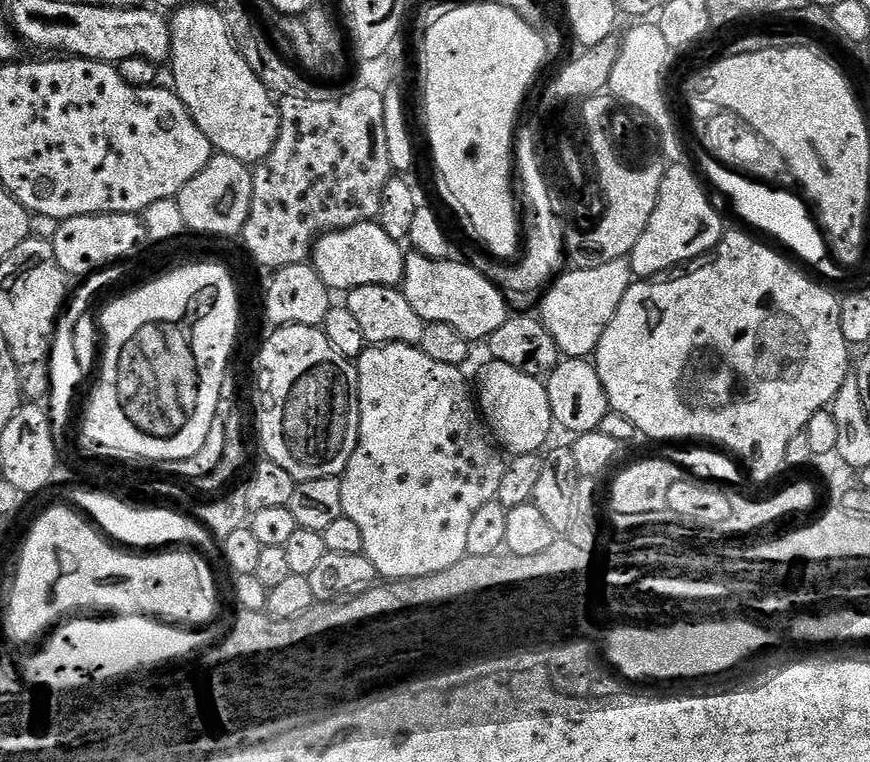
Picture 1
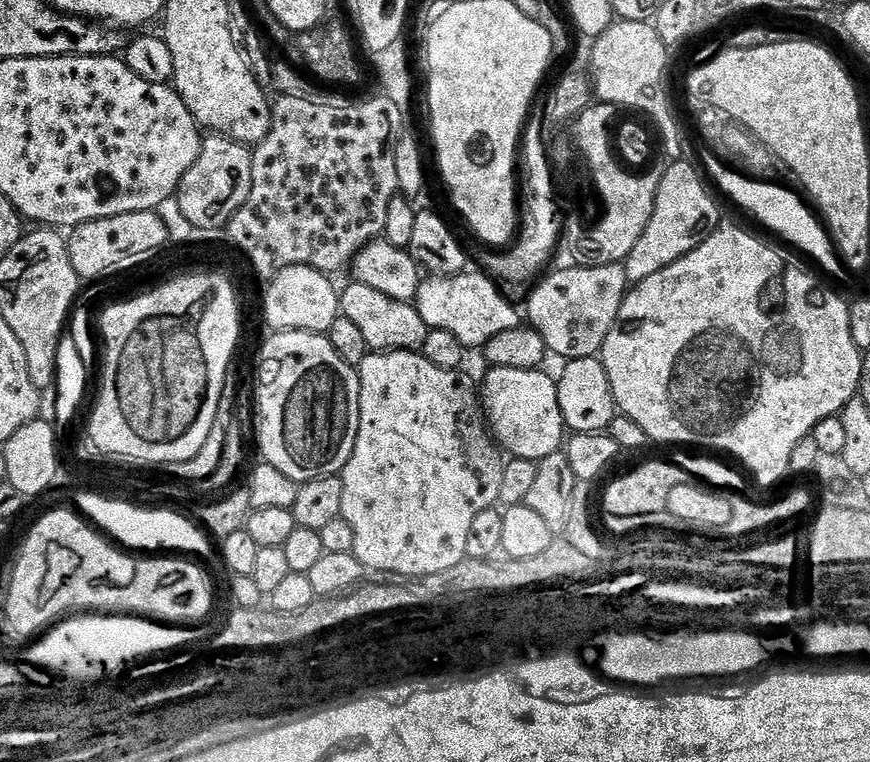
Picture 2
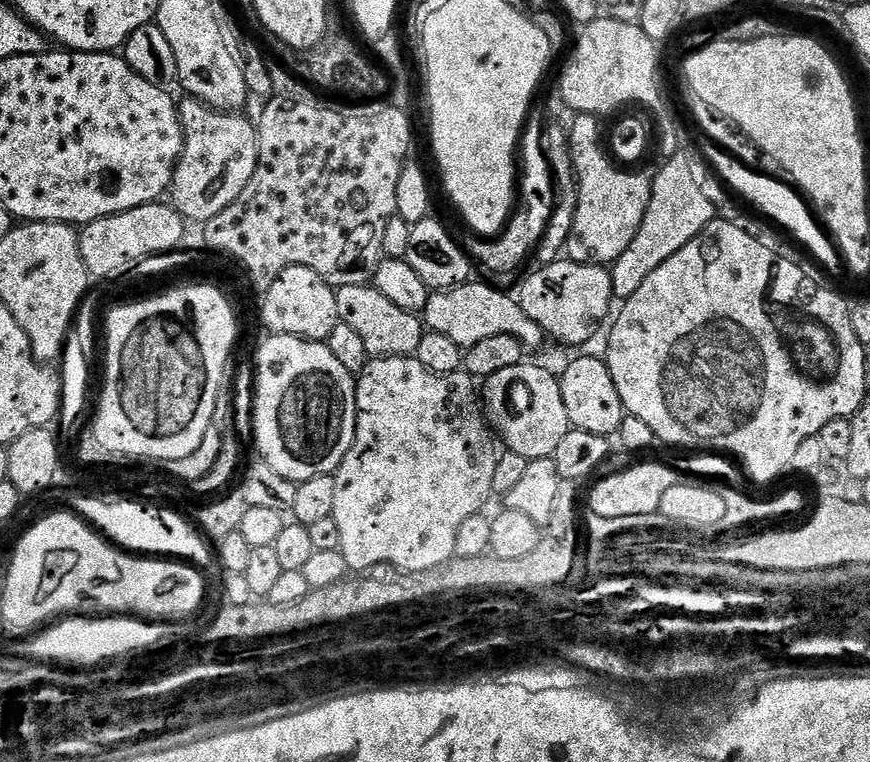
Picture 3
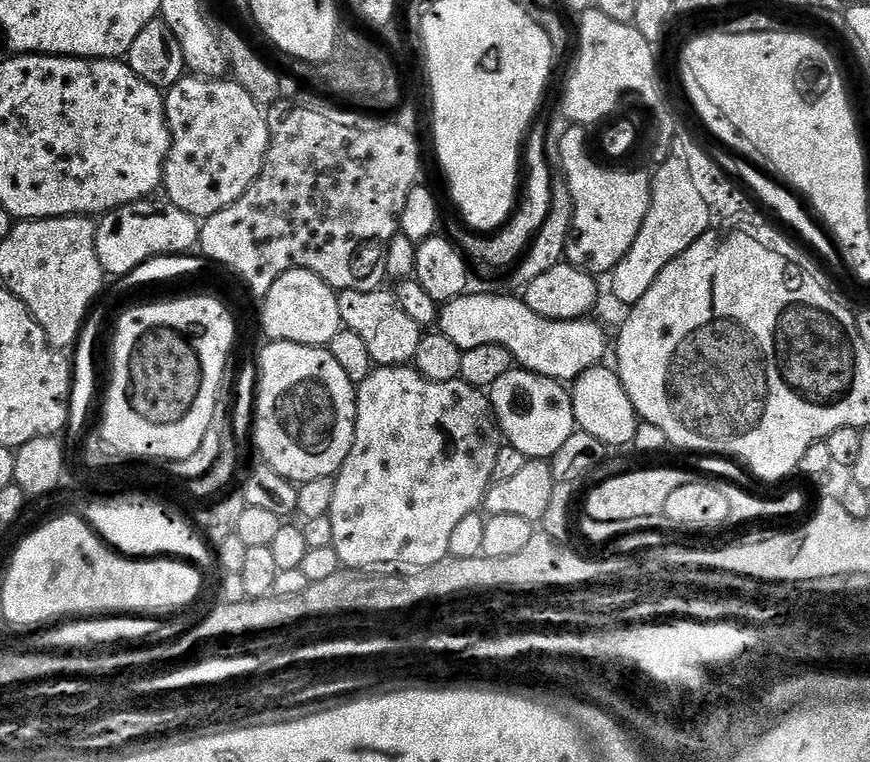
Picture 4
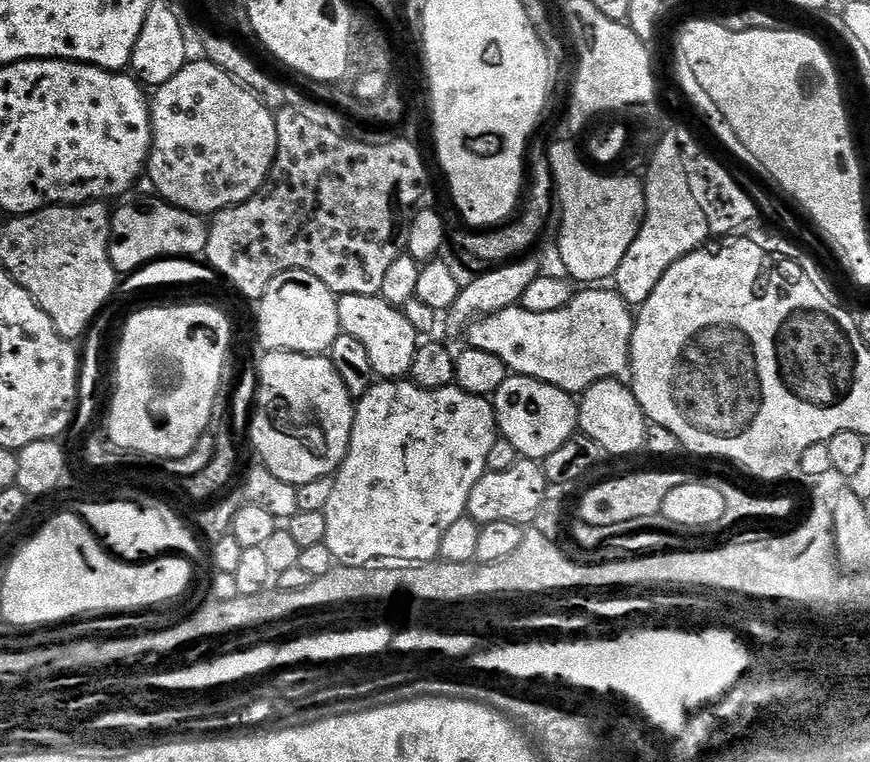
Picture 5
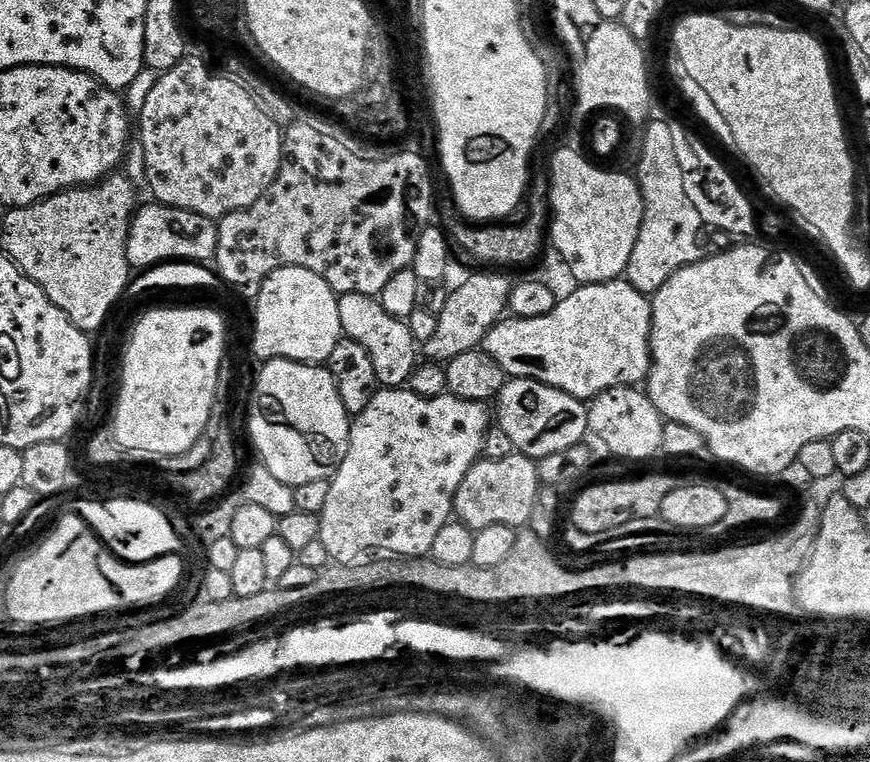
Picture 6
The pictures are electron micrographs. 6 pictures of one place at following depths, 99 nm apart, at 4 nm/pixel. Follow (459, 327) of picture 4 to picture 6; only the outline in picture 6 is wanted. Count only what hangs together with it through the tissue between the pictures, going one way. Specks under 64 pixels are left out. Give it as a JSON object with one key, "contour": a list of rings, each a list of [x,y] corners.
{"contour":[[[621,278],[618,280],[611,280],[610,282],[606,282],[605,284],[585,284],[583,286],[573,287],[573,292],[569,294],[568,297],[557,299],[556,305],[554,306],[554,310],[550,310],[550,314],[542,314],[542,318],[505,318],[500,321],[499,324],[495,324],[495,326],[490,330],[490,334],[486,334],[486,338],[484,339],[484,343],[482,345],[483,351],[486,351],[490,354],[490,358],[494,358],[494,362],[498,362],[498,366],[502,366],[502,370],[504,371],[505,377],[515,378],[518,380],[537,380],[538,382],[542,382],[543,384],[550,385],[551,388],[557,388],[558,390],[562,390],[566,394],[570,394],[576,400],[582,400],[585,402],[592,401],[595,396],[598,394],[602,394],[606,390],[610,390],[611,388],[634,388],[640,385],[643,385],[645,381],[648,379],[648,371],[652,368],[652,301],[649,299],[645,293],[640,292],[635,288],[634,285],[629,284],[627,279]]]}

